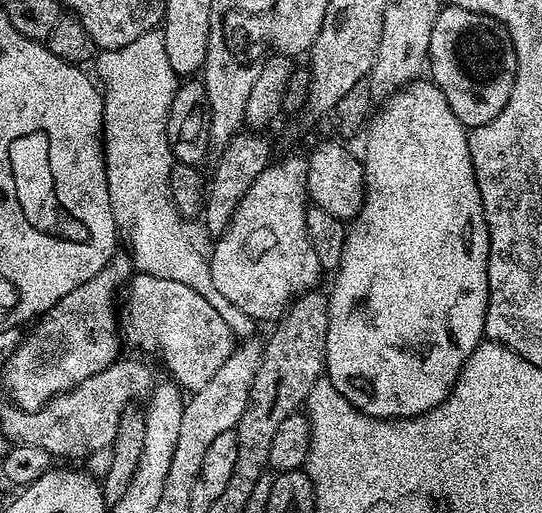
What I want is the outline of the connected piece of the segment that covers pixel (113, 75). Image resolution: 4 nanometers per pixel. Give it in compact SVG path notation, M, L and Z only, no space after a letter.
M153 30L142 34L142 38L134 38L130 46L110 48L101 51L95 57L95 75L102 85L104 98L104 165L106 166L106 186L110 194L110 206L116 219L117 229L128 239L127 255L137 273L145 272L163 280L182 282L190 286L190 290L198 290L218 314L222 314L222 322L232 329L239 329L240 320L245 319L244 312L234 306L214 286L214 278L210 278L209 257L204 256L192 245L190 237L184 233L185 221L182 219L175 202L172 200L170 174L174 157L168 141L168 115L170 102L174 102L174 94L178 87L176 71L170 66L170 58L166 58L166 42L163 31Z

